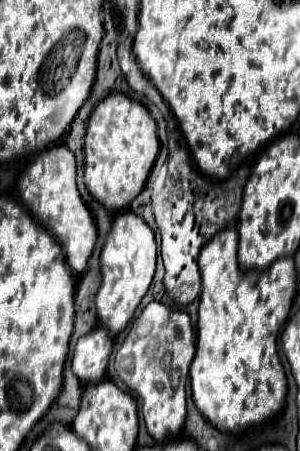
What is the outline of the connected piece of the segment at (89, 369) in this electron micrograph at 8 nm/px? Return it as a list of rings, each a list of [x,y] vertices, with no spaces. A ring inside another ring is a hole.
[[[97,326],[81,336],[73,354],[73,372],[83,384],[97,384],[105,378],[109,356],[113,348],[111,334]]]

